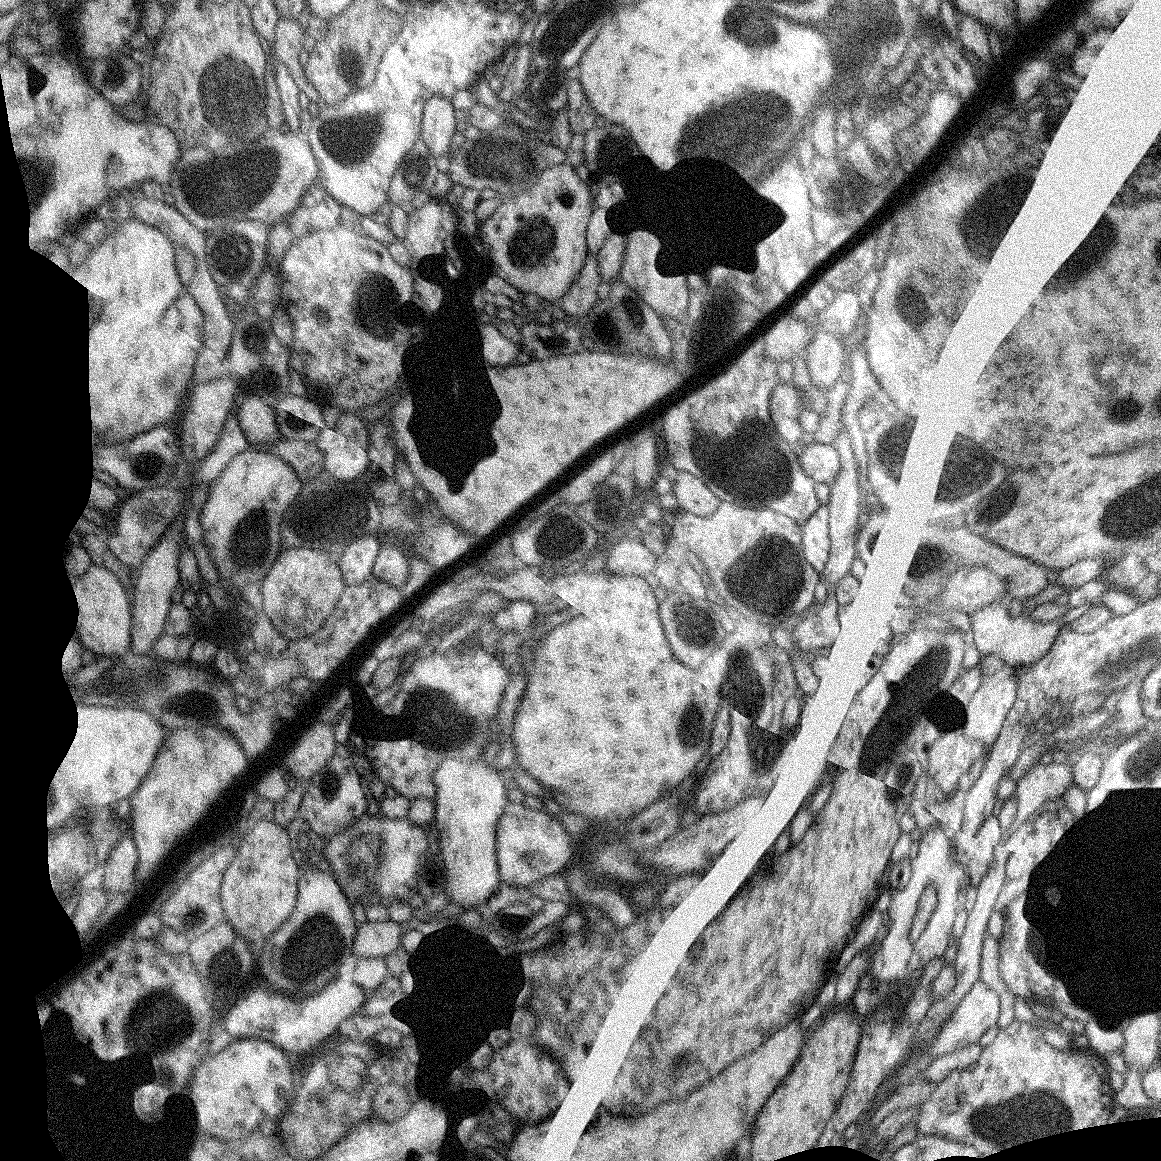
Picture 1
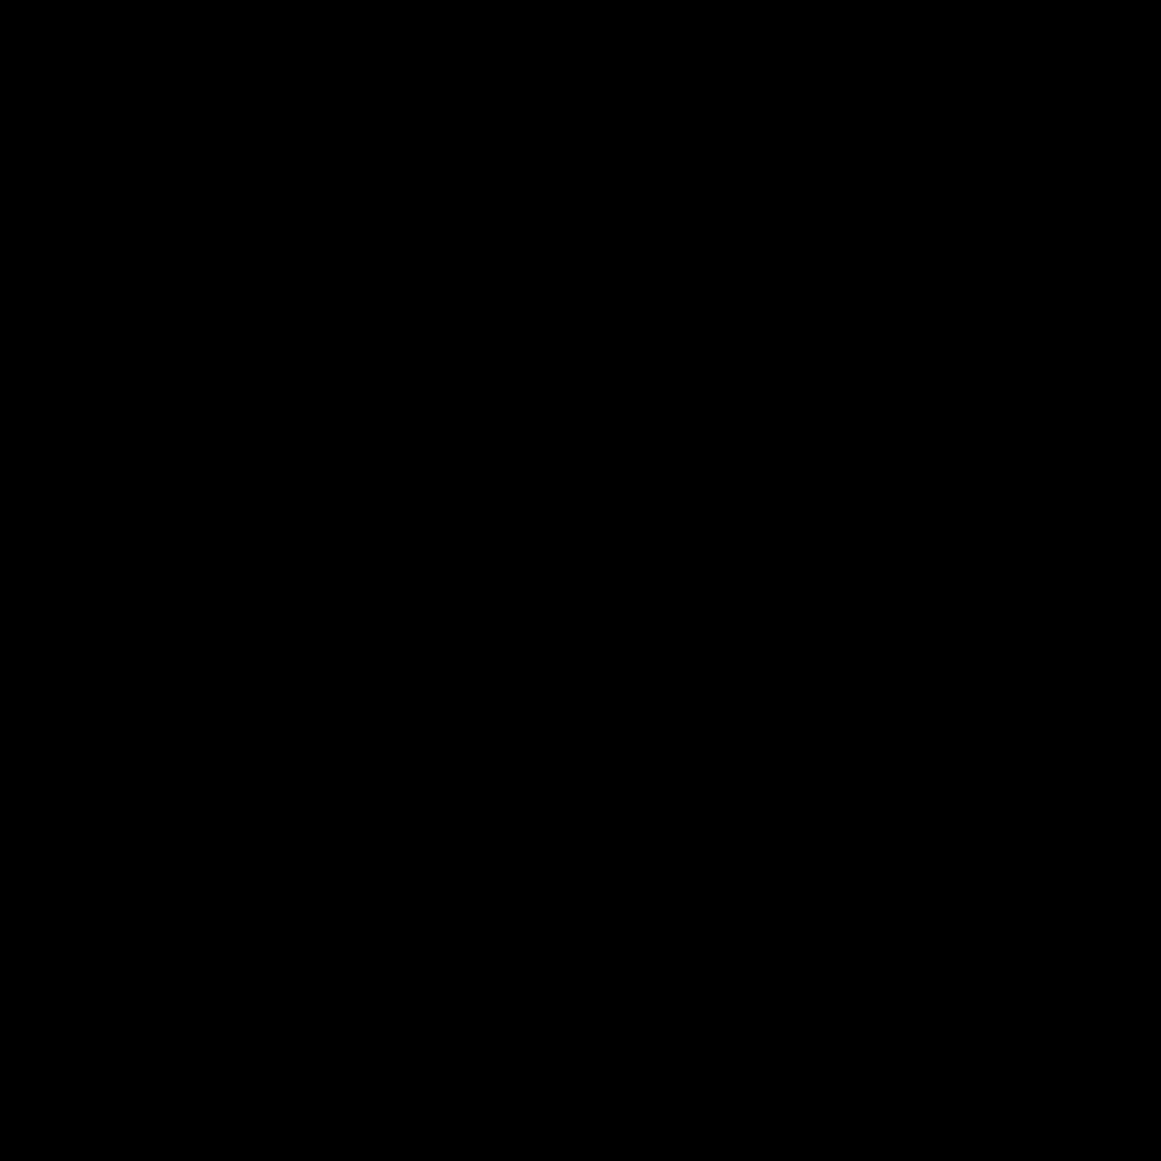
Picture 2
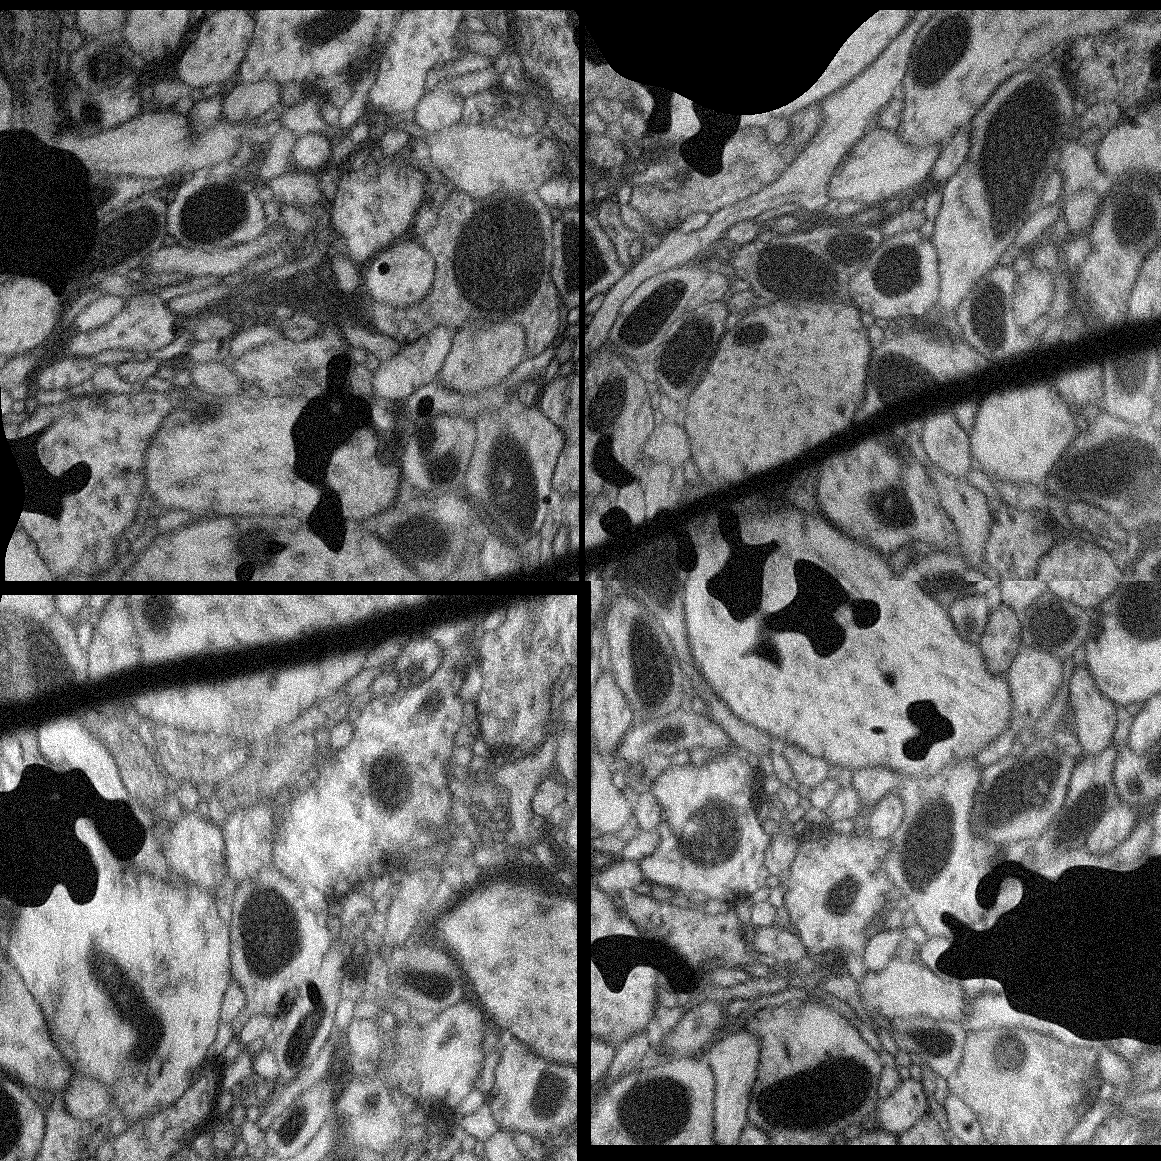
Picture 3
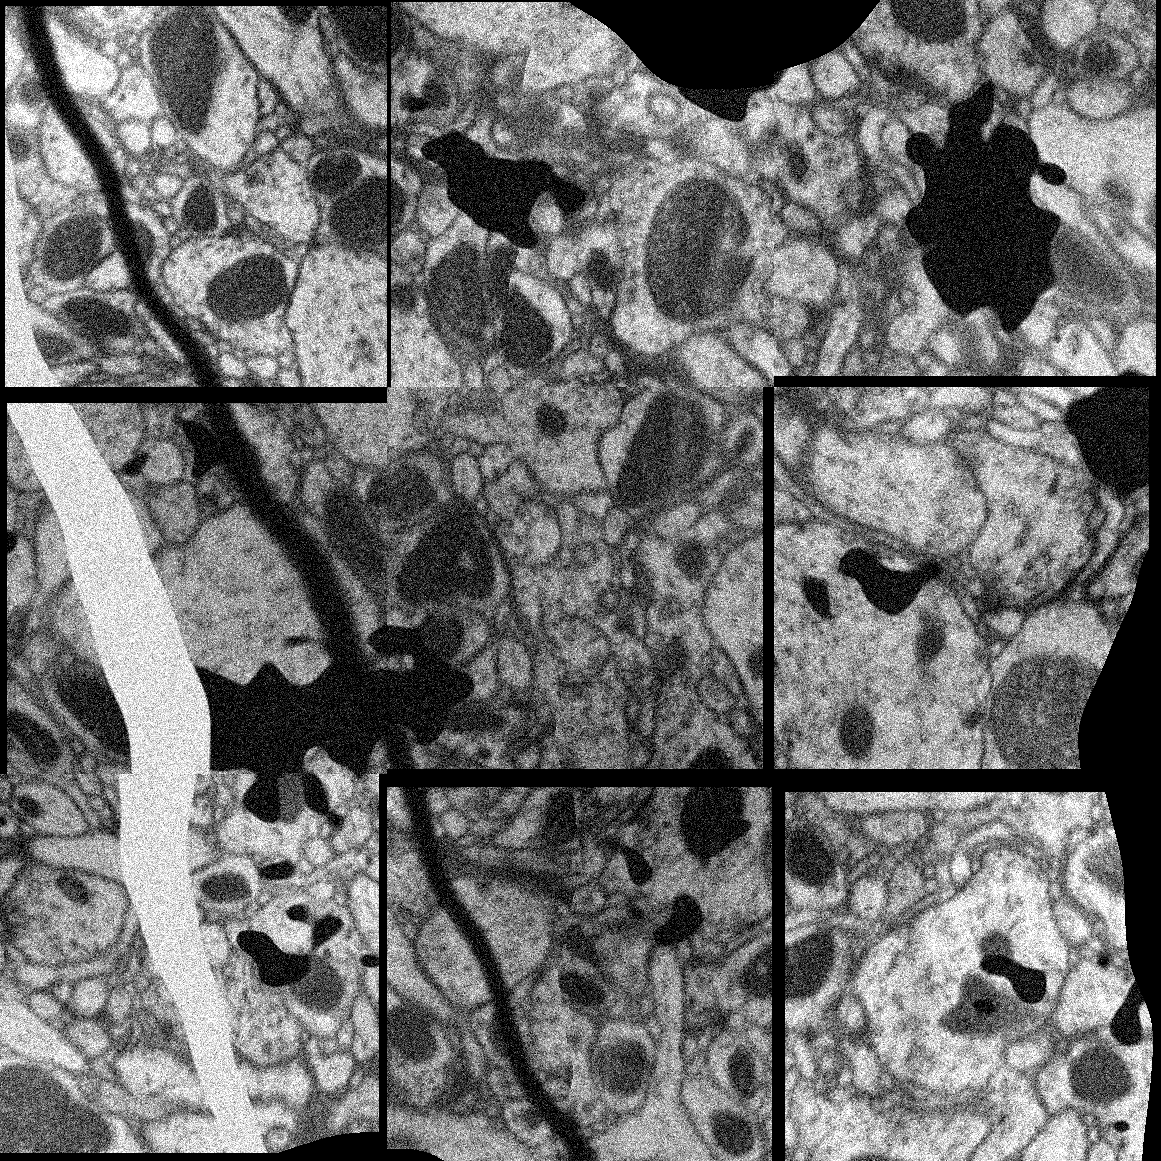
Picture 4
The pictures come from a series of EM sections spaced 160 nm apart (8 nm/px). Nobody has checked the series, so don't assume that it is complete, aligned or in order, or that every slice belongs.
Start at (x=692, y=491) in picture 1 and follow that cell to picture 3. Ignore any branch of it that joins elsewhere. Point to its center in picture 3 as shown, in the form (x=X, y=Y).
(x=629, y=502)

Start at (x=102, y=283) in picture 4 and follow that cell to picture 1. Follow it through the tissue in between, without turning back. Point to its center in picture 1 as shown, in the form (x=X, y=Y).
(x=305, y=753)

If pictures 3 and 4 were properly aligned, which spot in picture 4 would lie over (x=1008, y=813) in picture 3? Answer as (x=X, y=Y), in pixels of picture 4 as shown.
(x=84, y=712)

